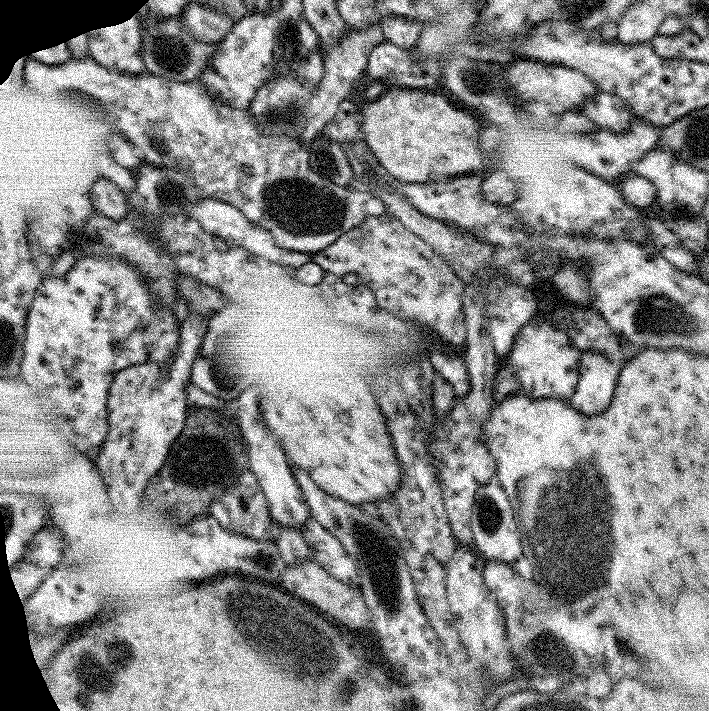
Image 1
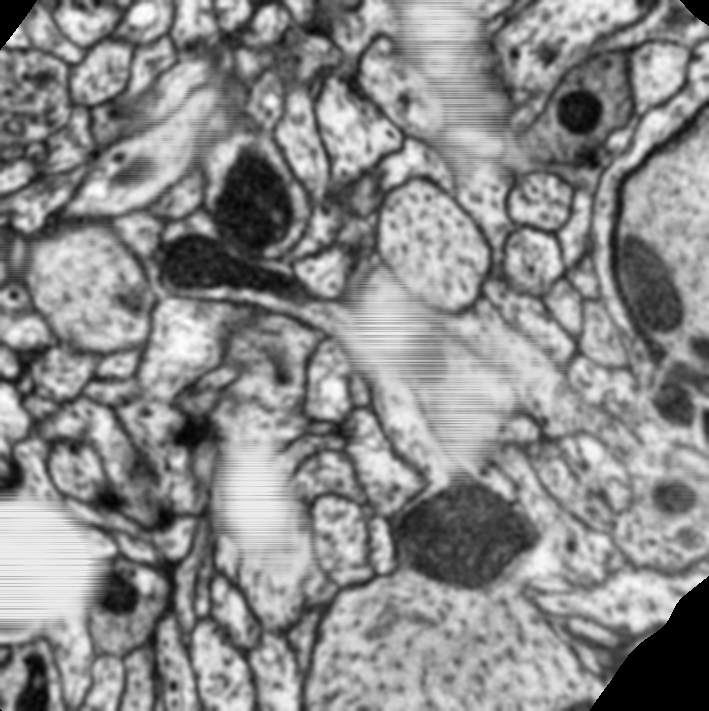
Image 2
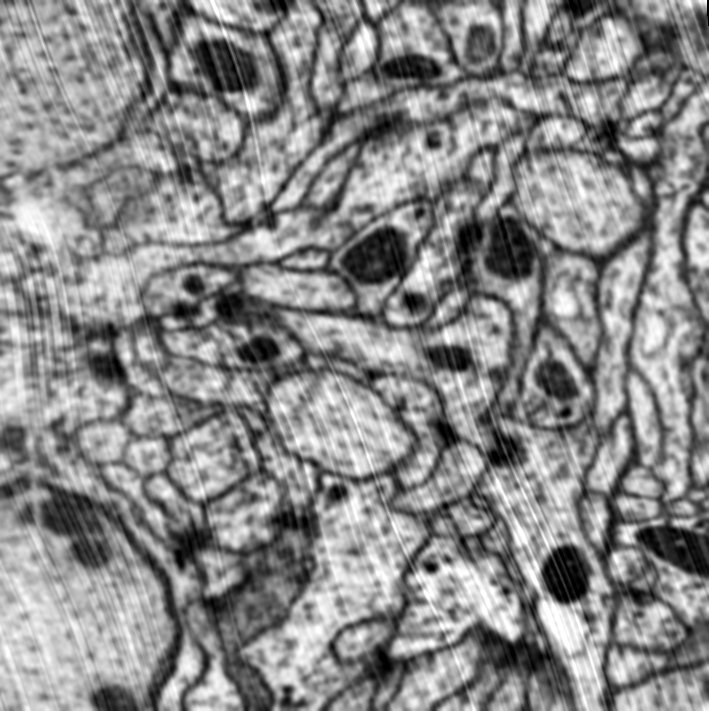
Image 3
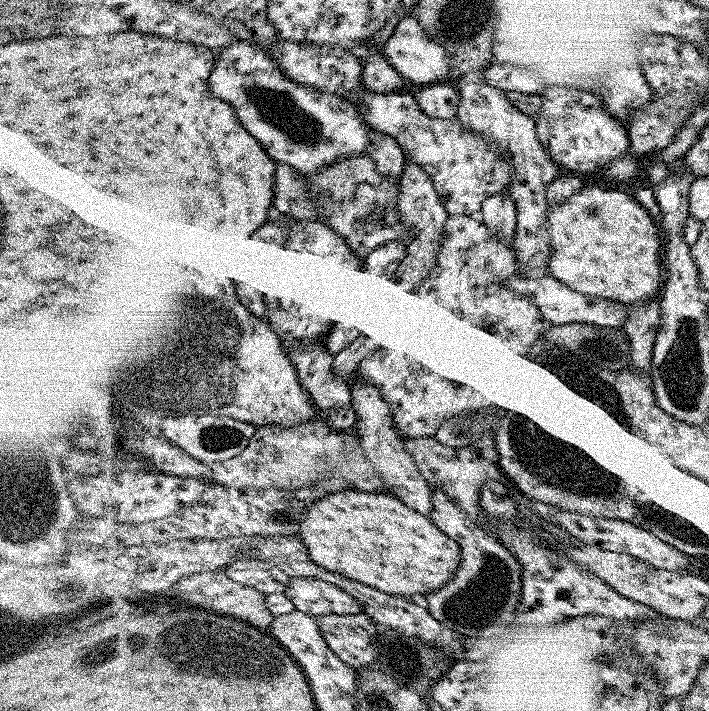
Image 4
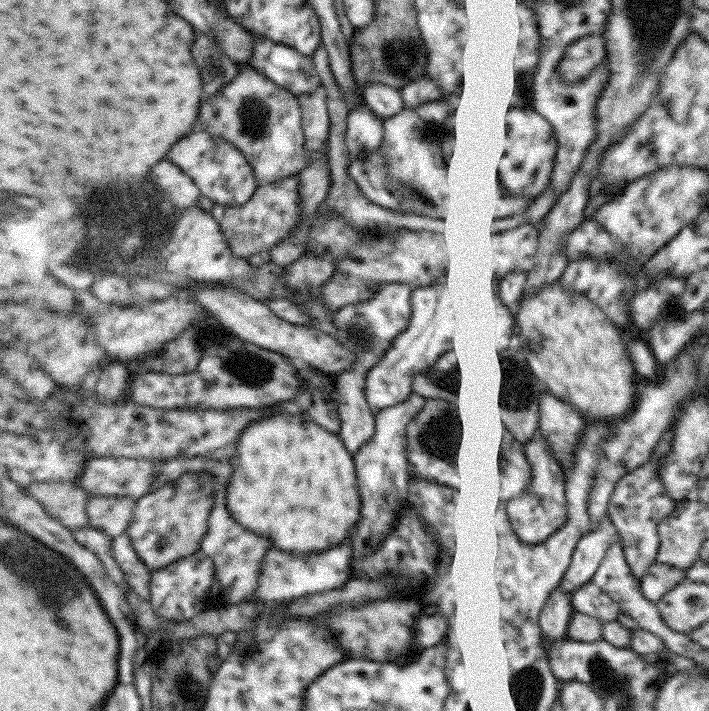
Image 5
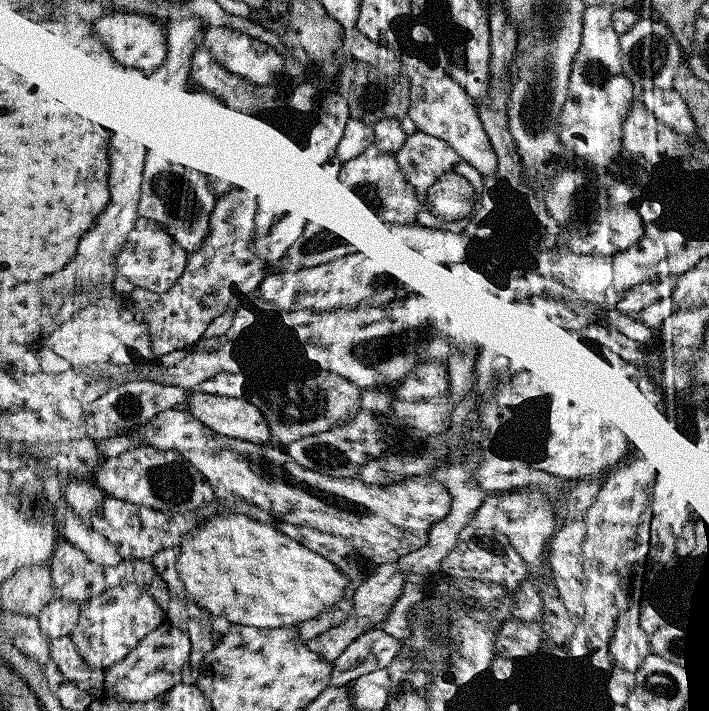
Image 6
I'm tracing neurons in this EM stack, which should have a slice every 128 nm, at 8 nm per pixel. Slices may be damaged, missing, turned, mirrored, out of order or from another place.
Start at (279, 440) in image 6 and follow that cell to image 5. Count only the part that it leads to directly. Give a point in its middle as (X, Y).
(364, 331)

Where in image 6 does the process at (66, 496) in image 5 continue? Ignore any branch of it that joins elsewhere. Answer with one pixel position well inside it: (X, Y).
(31, 592)

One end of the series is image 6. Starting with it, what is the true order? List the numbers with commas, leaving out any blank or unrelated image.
6, 3, 5, 2, 4, 1

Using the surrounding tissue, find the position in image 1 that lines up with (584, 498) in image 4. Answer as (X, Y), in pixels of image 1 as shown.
(262, 227)

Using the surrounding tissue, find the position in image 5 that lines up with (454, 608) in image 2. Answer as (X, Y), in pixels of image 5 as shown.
(92, 156)

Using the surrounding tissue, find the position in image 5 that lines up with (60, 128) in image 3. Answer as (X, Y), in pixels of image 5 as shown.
(79, 152)

